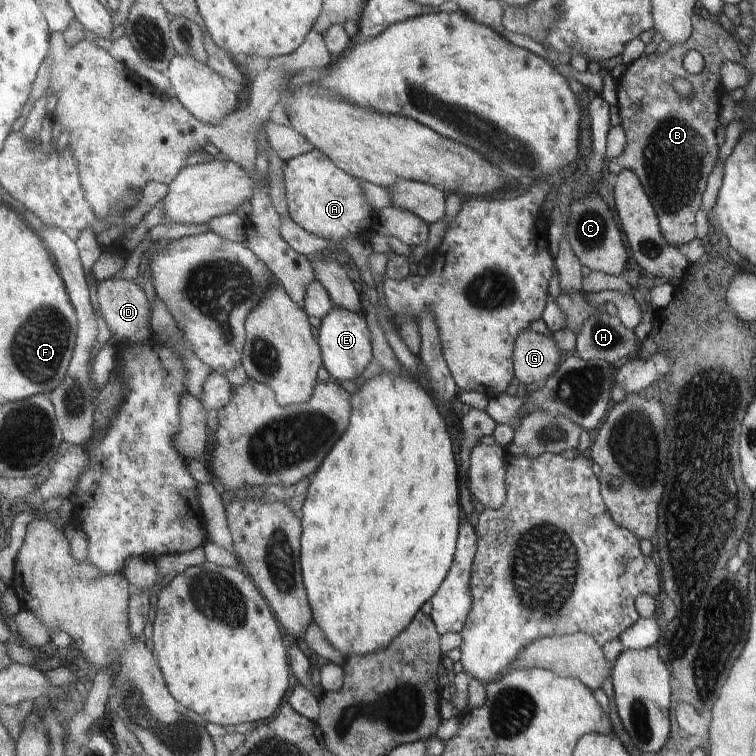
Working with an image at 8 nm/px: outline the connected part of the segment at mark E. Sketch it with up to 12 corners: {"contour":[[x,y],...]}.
{"contour":[[335,306],[318,340],[337,383],[375,360],[364,311]]}

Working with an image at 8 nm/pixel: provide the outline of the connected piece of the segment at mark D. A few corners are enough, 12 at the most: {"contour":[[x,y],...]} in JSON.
{"contour":[[132,280],[98,286],[98,303],[119,342],[153,339],[151,304]]}

